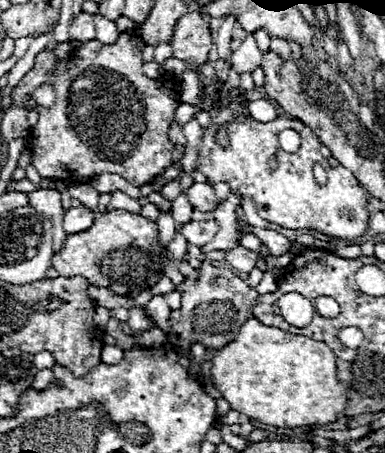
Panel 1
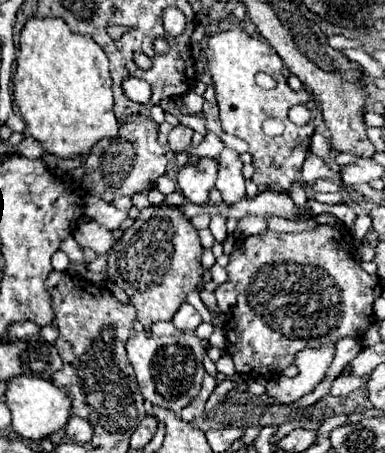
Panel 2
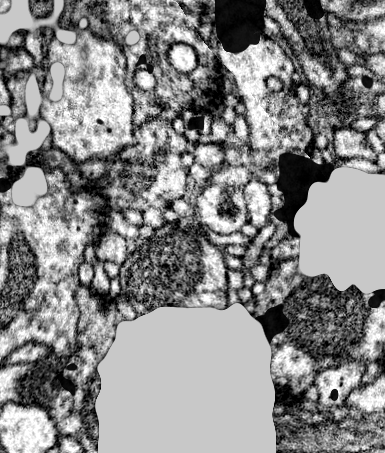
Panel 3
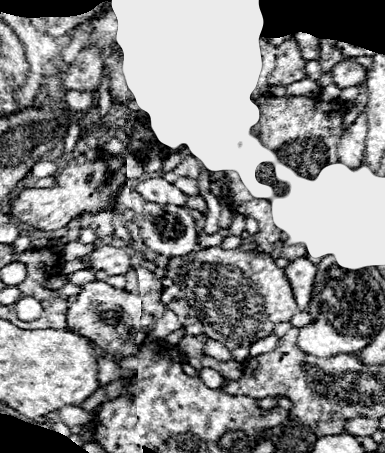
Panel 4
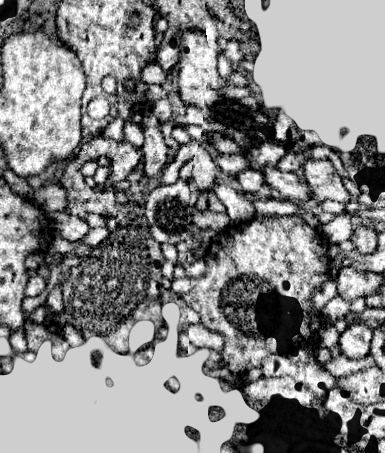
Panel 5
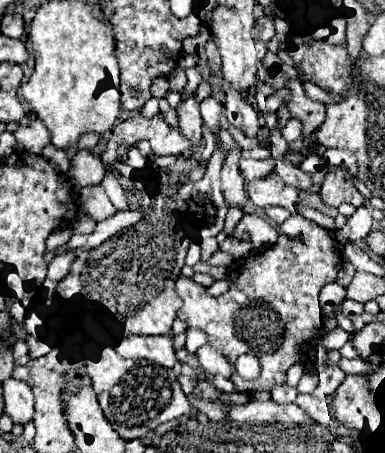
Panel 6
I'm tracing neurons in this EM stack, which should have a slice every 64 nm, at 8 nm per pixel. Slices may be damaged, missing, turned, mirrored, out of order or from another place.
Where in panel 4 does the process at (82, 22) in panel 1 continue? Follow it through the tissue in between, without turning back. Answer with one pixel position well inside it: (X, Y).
(347, 73)

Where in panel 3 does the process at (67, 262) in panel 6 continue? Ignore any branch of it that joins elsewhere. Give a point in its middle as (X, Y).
(86, 273)

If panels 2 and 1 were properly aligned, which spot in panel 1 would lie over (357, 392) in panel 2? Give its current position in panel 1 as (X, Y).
(22, 52)

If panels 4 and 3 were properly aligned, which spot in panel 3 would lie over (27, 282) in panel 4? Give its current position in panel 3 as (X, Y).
(173, 74)

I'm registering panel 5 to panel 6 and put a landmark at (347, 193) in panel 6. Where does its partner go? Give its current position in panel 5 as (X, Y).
(331, 191)

